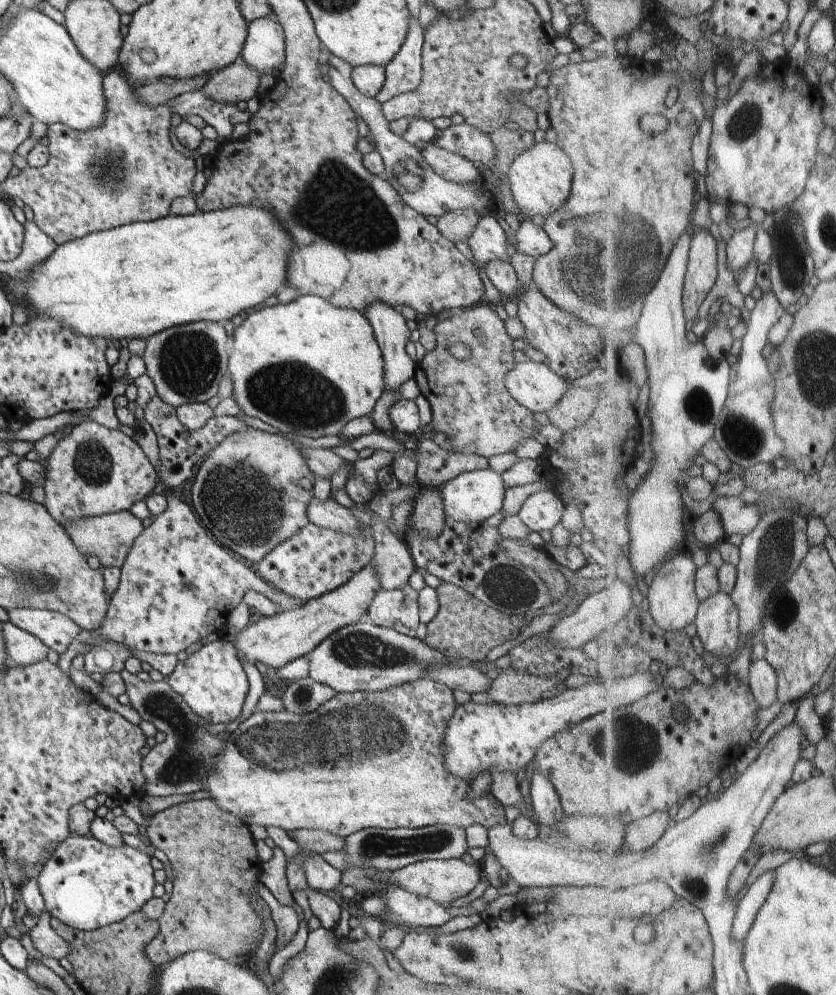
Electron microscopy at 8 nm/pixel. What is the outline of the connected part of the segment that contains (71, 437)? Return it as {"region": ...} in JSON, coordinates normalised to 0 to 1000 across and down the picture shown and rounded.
{"region":[[[110,422],[90,427],[79,440],[72,441],[62,456],[51,465],[54,478],[50,489],[55,494],[55,504],[51,508],[60,519],[75,531],[98,520],[156,514],[161,505],[172,503],[179,495],[191,490],[188,472],[182,468],[165,444],[157,440],[156,434],[129,431]]]}

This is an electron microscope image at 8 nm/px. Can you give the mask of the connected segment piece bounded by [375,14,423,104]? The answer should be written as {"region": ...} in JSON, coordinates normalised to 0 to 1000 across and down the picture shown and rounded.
{"region":[[[490,14],[486,40],[469,61],[461,67],[461,80],[449,101],[456,105],[500,88],[505,78],[504,48],[506,31],[500,17]]]}

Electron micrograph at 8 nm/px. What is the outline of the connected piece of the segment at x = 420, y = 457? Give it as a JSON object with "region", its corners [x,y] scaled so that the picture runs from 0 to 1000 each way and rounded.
{"region":[[[517,441],[502,443],[496,458],[500,471],[493,484],[504,491],[525,491],[550,475],[585,470],[581,459],[533,453]]]}

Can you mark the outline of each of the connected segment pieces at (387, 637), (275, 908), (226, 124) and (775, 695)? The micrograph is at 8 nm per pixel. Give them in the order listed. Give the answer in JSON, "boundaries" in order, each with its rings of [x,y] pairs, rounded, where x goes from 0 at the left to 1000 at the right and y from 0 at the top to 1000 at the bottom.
{"boundaries":[[[[439,622],[402,633],[394,641],[380,647],[380,650],[371,655],[371,659],[370,680],[377,685],[395,689],[403,696],[434,694],[440,697],[462,694],[482,686],[495,686],[500,682],[512,681],[511,672],[520,668],[538,666],[539,663],[548,667],[553,665],[550,661],[536,660],[522,654],[510,644],[476,636],[467,630],[447,628]]],[[[312,886],[304,891],[305,897],[310,898],[319,908],[324,915],[325,925],[331,932],[330,950],[339,954],[352,943],[356,932],[358,925],[354,916],[346,910],[336,910],[325,899],[325,897]]],[[[240,89],[213,95],[202,105],[206,114],[221,117],[239,117],[248,126],[256,129],[263,142],[276,141],[281,125],[297,124],[301,115],[297,111],[287,111],[283,105],[266,104],[246,96]]],[[[917,661],[900,664],[897,669],[897,688],[907,706],[915,715],[932,704],[934,681],[931,673]]]]}

